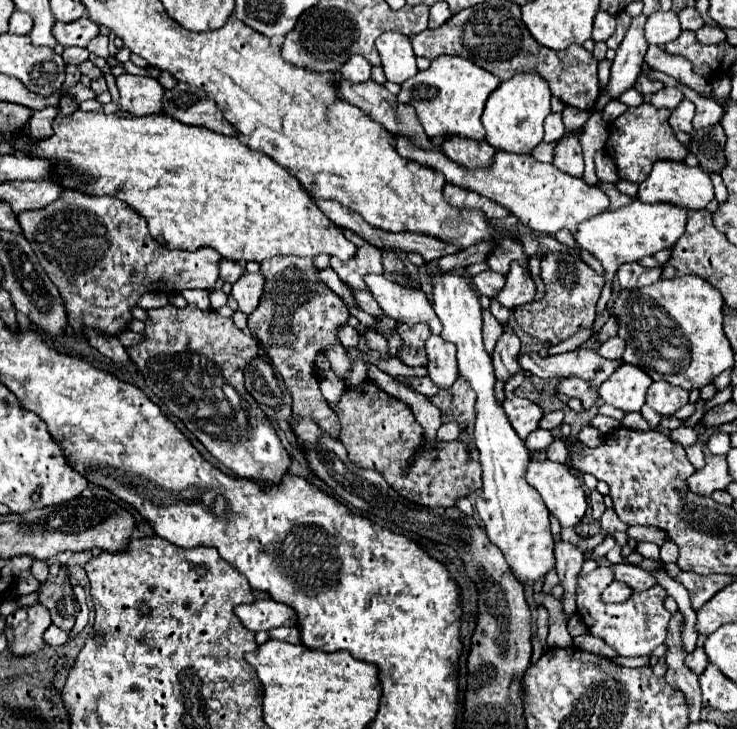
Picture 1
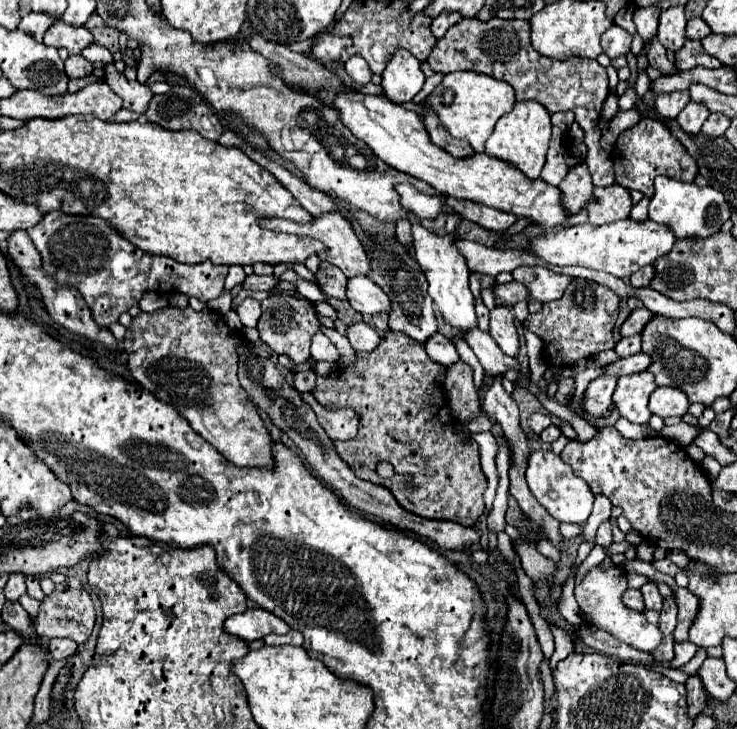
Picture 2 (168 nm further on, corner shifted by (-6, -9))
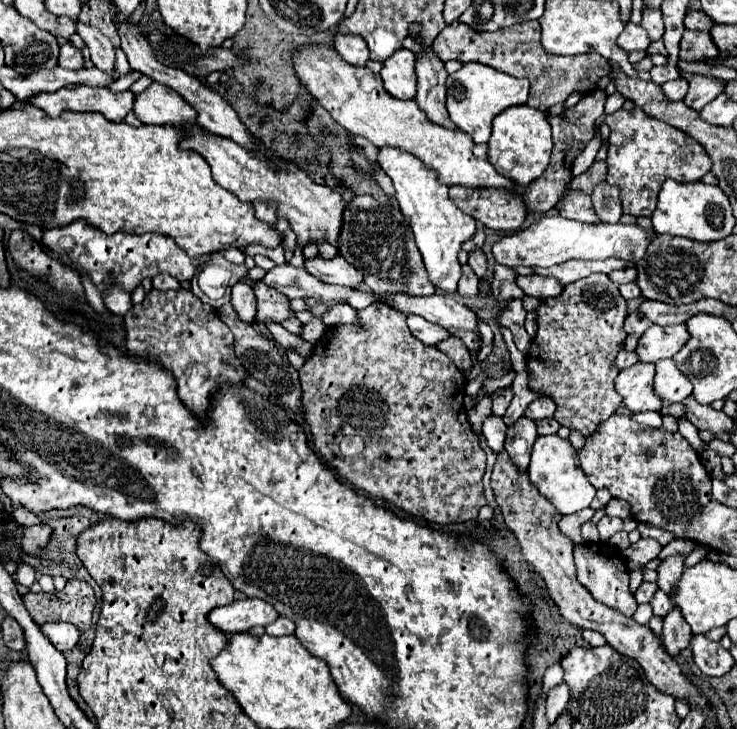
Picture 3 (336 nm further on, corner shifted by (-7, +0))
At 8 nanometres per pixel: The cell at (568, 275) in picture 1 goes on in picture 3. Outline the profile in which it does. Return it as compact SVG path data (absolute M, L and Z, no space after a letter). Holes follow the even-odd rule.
M591 274L571 282L559 298L545 298L539 306L539 328L527 350L527 386L531 392L553 398L557 404L555 420L569 430L581 432L585 438L597 432L623 402L613 380L619 374L615 356L627 338L623 330L625 318L627 304L617 284L609 282L605 274Z

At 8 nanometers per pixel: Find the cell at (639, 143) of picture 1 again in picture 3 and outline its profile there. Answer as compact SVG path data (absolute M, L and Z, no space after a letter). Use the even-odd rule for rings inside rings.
M641 108L617 110L605 118L611 128L607 154L607 184L619 188L623 214L651 216L657 204L661 184L671 178L675 182L699 182L711 170L711 158L705 148L685 132L649 118Z

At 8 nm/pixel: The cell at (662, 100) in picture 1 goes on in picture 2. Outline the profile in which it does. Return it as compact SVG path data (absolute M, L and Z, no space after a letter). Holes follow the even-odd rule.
M678 91L678 93L670 93L670 95L658 95L654 109L668 119L676 119L676 115L686 107L686 103L690 101L690 95L686 91Z

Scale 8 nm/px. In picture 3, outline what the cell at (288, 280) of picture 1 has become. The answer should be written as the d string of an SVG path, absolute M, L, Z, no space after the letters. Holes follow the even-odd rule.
M255 282L253 292L257 298L257 322L265 322L265 320L283 322L285 318L293 316L289 308L289 298L285 298L277 290L269 288L263 282Z

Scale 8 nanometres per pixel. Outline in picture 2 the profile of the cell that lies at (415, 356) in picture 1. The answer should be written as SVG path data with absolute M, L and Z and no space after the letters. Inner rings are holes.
M388 331L386 339L376 347L376 351L368 355L358 355L358 363L352 369L342 369L340 373L332 373L328 379L318 377L316 389L312 391L318 403L326 409L342 409L350 407L356 411L360 425L356 439L350 441L336 441L336 451L348 465L356 471L360 479L370 483L384 485L392 491L396 501L426 519L450 519L460 525L474 525L484 513L484 491L488 487L488 479L480 465L480 449L476 441L462 441L456 435L454 419L450 415L450 407L444 395L444 389L436 385L436 375L444 367L432 361L424 349L424 345L408 339L406 335L394 335ZM388 461L392 463L396 475L384 479L376 473L378 463Z

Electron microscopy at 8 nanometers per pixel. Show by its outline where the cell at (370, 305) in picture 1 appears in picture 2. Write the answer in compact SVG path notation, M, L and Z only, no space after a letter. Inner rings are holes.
M322 261L318 271L316 271L316 277L318 277L318 285L328 291L330 297L336 297L340 301L346 301L346 275L332 263L328 261Z

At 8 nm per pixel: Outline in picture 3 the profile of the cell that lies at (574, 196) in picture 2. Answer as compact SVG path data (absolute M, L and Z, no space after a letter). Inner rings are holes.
M565 190L563 198L561 198L559 214L569 220L583 222L583 224L599 224L601 222L593 210L591 196L589 194L569 194L569 190Z

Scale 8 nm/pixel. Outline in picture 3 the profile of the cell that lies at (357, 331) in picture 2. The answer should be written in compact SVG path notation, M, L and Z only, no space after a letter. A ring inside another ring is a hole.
M339 302L331 308L327 308L327 312L323 314L321 320L325 326L339 326L339 324L347 324L347 322L357 322L357 310L353 310L345 302Z

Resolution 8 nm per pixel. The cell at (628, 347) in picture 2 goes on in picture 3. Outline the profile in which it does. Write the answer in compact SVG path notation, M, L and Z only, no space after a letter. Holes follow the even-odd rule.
M631 312L631 314L627 316L627 320L625 320L625 332L627 332L627 334L637 334L637 336L641 336L649 326L651 326L651 320L645 318L645 316L639 314L639 312Z

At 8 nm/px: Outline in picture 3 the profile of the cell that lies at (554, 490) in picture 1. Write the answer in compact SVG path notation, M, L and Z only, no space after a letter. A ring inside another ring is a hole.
M557 434L551 436L539 436L533 452L531 452L531 464L527 468L527 474L531 482L537 486L537 490L551 500L551 504L561 512L561 514L573 514L577 510L583 510L591 504L595 496L595 488L589 484L585 478L581 466L579 466L579 456L575 448L569 444L569 440L559 438Z

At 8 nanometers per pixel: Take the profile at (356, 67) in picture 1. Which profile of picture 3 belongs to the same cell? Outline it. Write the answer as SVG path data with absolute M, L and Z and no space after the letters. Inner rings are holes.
M335 34L335 50L353 66L365 66L369 60L369 50L365 46L365 40L357 34Z

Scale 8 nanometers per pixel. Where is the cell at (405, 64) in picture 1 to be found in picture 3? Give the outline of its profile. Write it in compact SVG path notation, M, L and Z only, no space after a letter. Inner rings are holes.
M397 50L383 62L381 78L385 90L399 100L413 100L417 92L415 76L415 54L411 50Z

